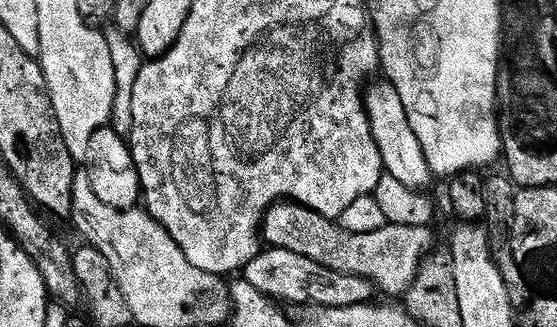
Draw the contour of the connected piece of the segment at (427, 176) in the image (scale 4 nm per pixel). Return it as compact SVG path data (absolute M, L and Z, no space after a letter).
M371 79L365 85L362 104L366 108L368 126L372 130L376 150L380 150L385 175L396 178L396 182L404 182L404 186L415 190L429 189L432 173L424 158L424 150L420 150L416 134L412 134L412 126L408 126L408 114L404 114L404 102L400 102L400 94L396 94L389 80Z

